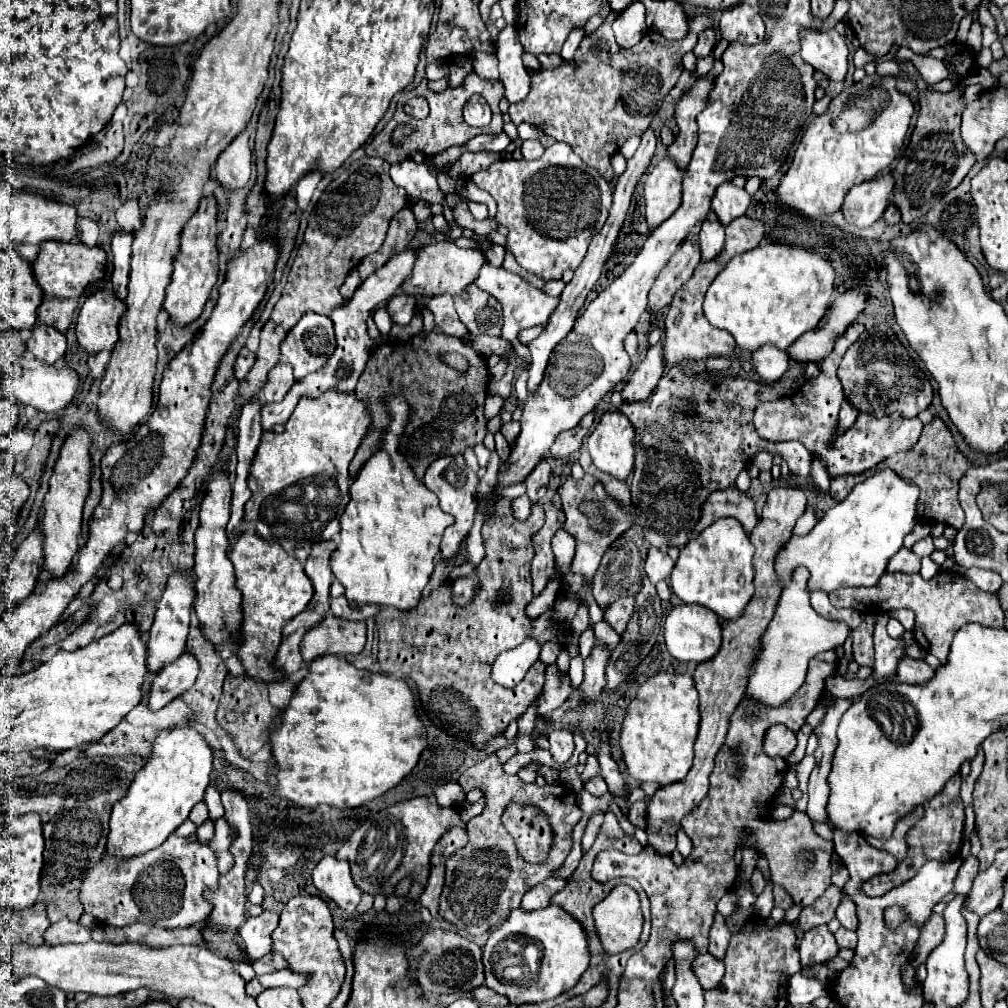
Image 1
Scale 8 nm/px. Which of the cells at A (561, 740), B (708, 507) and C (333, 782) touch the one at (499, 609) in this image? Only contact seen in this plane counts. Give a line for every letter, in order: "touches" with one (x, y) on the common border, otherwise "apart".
A: apart
B: apart
C: touches (417, 711)

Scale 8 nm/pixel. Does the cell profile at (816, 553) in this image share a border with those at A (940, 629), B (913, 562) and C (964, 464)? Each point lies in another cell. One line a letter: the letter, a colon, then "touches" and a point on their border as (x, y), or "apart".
A: touches (858, 586)
B: touches (890, 558)
C: touches (910, 483)

